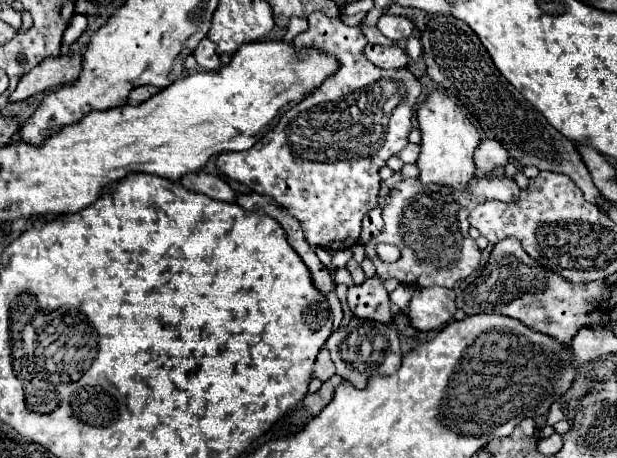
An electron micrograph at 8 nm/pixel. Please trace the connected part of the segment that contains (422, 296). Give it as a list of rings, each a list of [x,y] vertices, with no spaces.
[[[417,287],[407,307],[411,327],[417,331],[435,331],[453,321],[455,293],[445,287]]]

